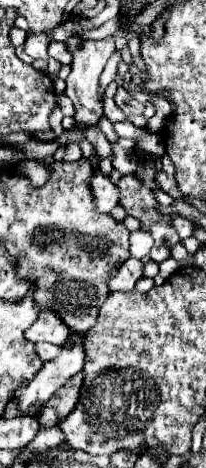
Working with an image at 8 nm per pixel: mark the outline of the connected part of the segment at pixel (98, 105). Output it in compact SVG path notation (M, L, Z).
M111 37L101 39L101 41L85 41L75 53L71 61L71 75L65 79L67 89L65 95L73 101L75 105L75 123L83 127L99 127L99 119L103 117L103 97L101 97L101 87L99 87L99 75L109 61L109 57L115 51L115 41Z

